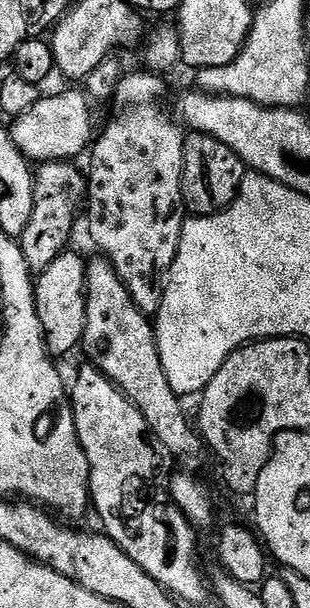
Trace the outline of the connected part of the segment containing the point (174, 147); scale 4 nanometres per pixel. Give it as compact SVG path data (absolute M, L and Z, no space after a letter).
M142 72L143 74L124 73L123 79L120 80L119 89L116 91L113 102L119 105L119 111L111 118L111 123L107 127L98 131L97 137L94 139L93 145L90 147L91 154L91 174L87 178L87 197L85 199L85 214L87 210L87 230L91 233L93 241L99 245L98 253L111 263L111 267L117 272L117 276L121 280L121 284L125 284L125 288L129 292L129 296L133 300L133 304L137 304L137 308L142 314L154 316L158 314L161 308L161 300L165 296L165 288L169 280L169 272L173 268L173 260L177 256L177 248L181 244L181 232L185 221L185 207L183 204L183 139L185 130L182 125L162 106L159 101L163 98L167 86L162 77L150 72Z

